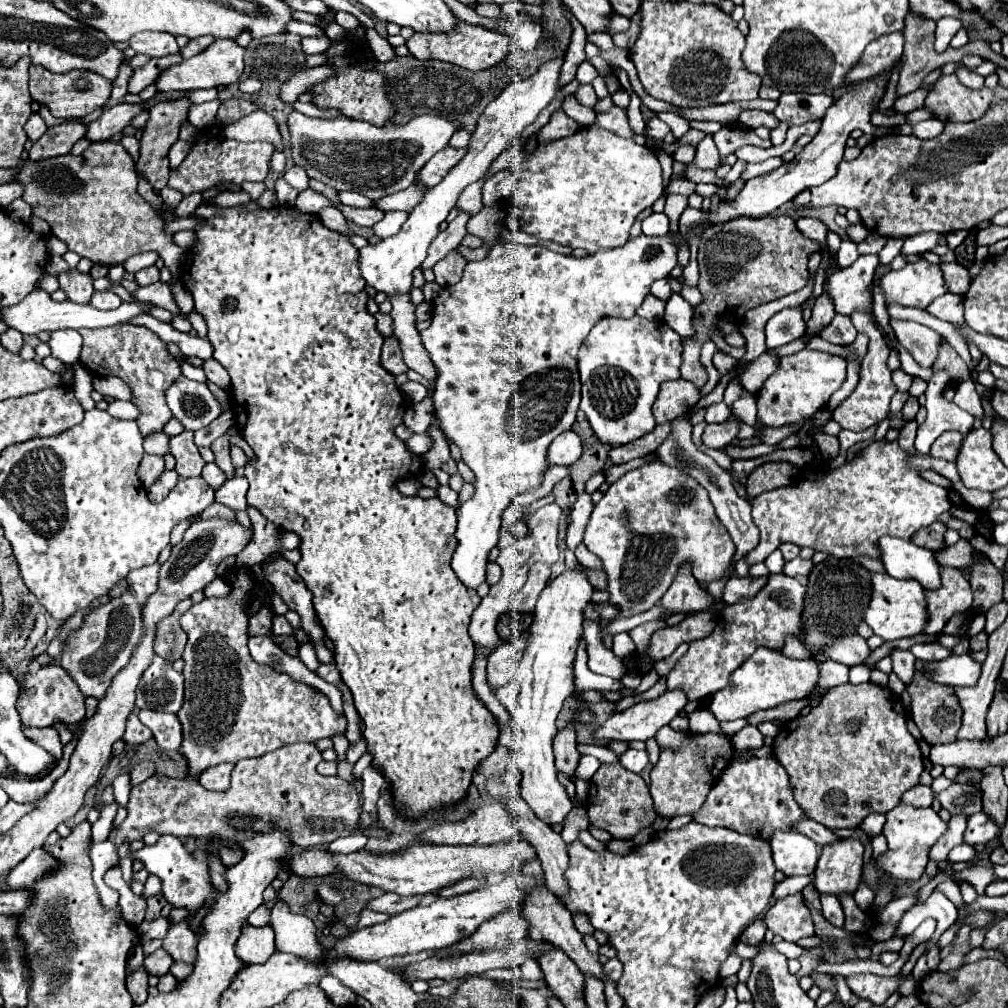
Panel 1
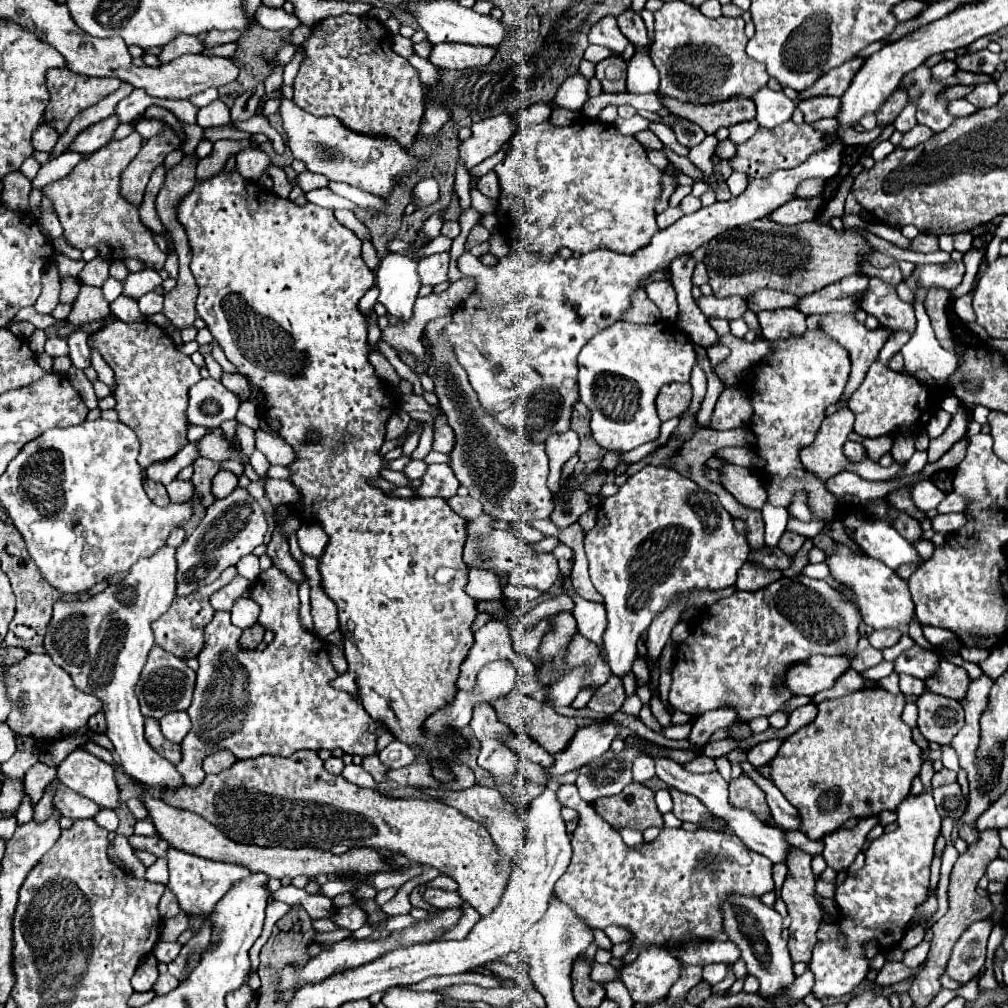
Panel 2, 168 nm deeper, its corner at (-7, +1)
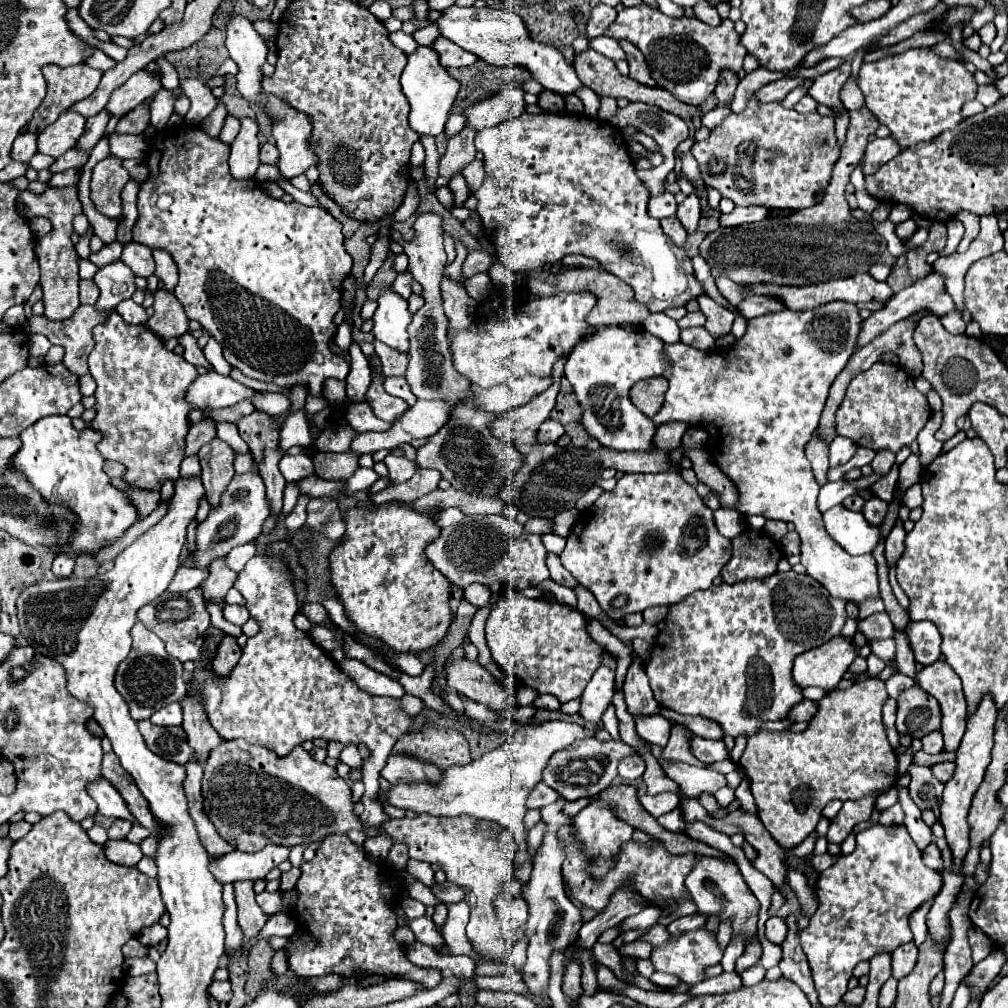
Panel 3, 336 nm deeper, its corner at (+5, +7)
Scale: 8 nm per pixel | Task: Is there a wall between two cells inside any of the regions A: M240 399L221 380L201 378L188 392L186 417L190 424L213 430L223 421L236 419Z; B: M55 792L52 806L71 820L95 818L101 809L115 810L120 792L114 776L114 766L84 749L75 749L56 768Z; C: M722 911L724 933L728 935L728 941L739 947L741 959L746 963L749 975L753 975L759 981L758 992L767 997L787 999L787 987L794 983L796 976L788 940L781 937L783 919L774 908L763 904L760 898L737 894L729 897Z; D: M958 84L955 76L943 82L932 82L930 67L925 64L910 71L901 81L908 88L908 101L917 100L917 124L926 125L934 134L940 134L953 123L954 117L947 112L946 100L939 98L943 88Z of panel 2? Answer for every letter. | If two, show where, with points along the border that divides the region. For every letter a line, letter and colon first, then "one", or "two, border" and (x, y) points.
A: one
B: two, border (57, 783), (59, 781), (90, 798), (101, 808)
C: one
D: one

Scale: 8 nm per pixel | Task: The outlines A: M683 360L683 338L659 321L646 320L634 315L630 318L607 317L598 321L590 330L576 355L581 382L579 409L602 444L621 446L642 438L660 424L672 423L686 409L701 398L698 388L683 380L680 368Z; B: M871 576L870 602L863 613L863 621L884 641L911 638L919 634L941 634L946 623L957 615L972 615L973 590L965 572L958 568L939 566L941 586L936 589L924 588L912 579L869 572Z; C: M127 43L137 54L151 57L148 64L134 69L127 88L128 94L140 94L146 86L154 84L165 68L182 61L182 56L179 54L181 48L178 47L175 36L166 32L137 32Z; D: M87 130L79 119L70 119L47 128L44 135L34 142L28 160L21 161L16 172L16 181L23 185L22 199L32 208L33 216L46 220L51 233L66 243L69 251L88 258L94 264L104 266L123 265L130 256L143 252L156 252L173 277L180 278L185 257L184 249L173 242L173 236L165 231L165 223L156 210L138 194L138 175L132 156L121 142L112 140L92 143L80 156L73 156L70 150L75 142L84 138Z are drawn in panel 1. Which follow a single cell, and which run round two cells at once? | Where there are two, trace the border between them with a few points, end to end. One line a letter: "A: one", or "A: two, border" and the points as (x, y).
A: two, border (680, 378), (666, 380), (660, 385), (651, 406), (651, 412), (656, 425)
B: two, border (924, 588), (923, 596), (928, 617), (921, 630), (922, 632)
C: two, border (178, 53), (174, 52), (151, 58)
D: two, border (69, 153), (37, 161), (28, 160)

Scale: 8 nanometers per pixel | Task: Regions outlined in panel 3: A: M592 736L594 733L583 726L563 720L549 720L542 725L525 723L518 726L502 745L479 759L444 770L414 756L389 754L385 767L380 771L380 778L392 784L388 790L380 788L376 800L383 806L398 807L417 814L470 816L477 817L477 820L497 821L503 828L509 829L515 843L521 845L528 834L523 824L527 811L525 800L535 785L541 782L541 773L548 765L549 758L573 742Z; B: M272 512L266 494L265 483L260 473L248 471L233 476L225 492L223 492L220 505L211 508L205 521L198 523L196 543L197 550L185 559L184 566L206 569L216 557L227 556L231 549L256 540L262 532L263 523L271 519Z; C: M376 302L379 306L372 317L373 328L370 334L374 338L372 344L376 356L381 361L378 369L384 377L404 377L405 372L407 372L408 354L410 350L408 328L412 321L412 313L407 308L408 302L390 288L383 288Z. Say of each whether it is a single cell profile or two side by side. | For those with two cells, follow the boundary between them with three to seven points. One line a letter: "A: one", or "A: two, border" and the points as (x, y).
A: two, border (441, 770), (439, 778), (434, 781), (408, 781), (403, 779), (391, 784)
B: one
C: two, border (374, 340), (376, 339), (407, 356)

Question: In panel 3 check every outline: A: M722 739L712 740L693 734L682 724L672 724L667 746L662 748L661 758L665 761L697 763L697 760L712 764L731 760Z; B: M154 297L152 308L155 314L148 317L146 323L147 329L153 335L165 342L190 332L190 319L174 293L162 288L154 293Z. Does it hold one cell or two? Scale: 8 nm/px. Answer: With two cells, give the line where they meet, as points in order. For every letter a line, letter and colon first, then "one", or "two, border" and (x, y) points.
A: two, border (690, 732), (688, 745), (690, 752), (697, 759)
B: one

